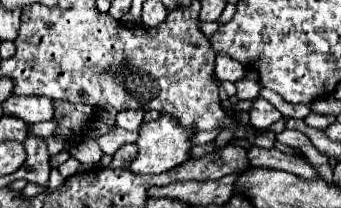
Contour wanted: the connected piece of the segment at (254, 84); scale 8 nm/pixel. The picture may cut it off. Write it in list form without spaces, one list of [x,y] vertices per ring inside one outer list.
[[[240,79],[240,81],[236,83],[236,89],[238,89],[236,97],[238,97],[240,101],[254,101],[254,99],[258,97],[262,85],[260,85],[260,81],[256,81],[256,79]]]

